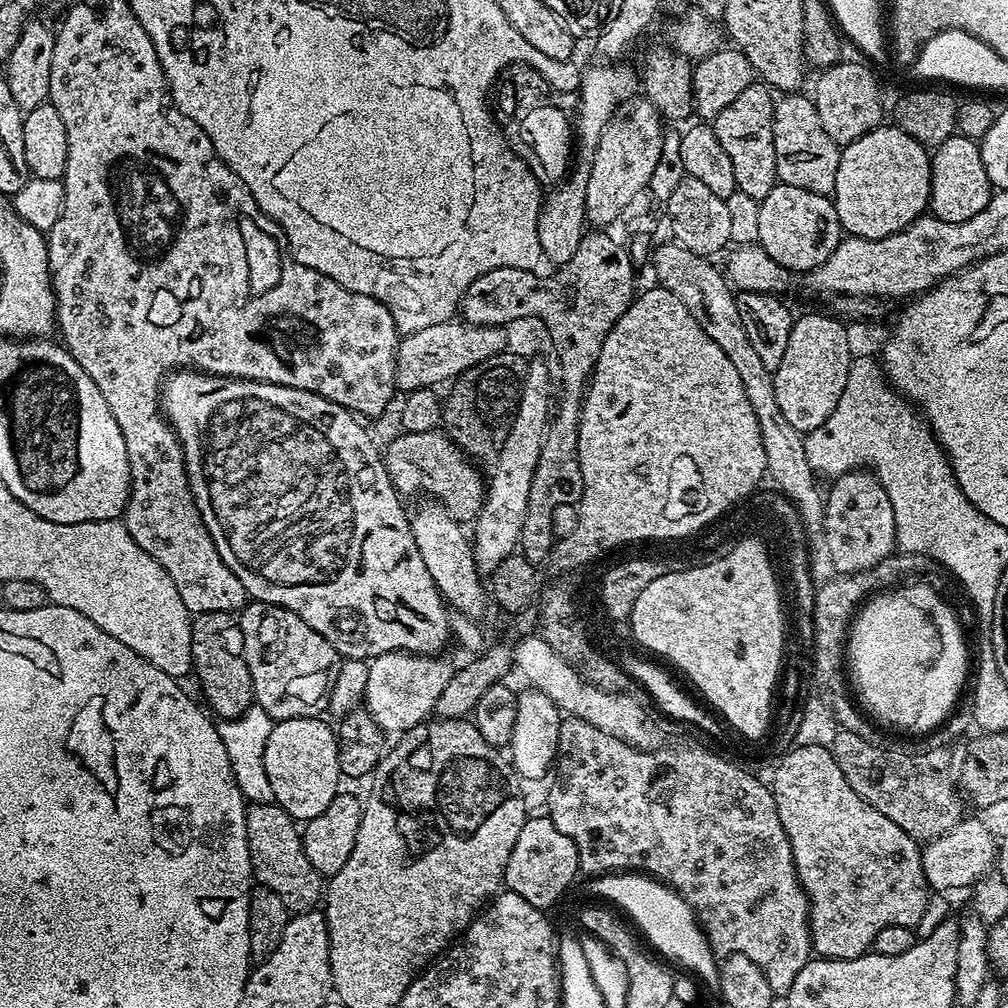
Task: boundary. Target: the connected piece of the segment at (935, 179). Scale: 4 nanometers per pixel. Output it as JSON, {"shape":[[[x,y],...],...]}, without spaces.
{"shape":[[[954,134],[934,149],[931,158],[928,199],[931,215],[938,217],[942,222],[957,224],[966,222],[966,218],[974,218],[978,210],[986,210],[994,189],[986,174],[986,166],[982,166],[982,154],[977,141]]]}

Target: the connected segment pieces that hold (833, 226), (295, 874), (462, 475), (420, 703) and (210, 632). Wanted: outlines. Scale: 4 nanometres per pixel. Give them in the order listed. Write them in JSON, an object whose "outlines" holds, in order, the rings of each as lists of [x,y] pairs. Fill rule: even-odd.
{"outlines":[[[[777,183],[770,194],[760,201],[758,244],[781,268],[803,274],[822,266],[822,262],[834,254],[841,239],[842,229],[836,205],[829,197],[819,196],[810,190],[798,190],[798,186]]],[[[249,803],[246,808],[246,838],[255,883],[278,894],[289,913],[313,911],[321,903],[326,884],[306,858],[301,829],[279,804]]],[[[401,431],[382,452],[384,469],[392,479],[401,497],[408,498],[415,492],[429,492],[444,505],[445,510],[461,522],[475,521],[484,504],[485,479],[475,463],[448,437],[447,431],[405,432]]],[[[387,652],[370,661],[362,700],[381,732],[403,734],[433,715],[438,694],[442,694],[454,671],[453,665],[440,659],[444,658],[415,652]]],[[[201,612],[192,618],[192,672],[200,683],[202,691],[208,695],[212,703],[213,713],[221,712],[224,718],[240,716],[252,707],[254,697],[252,694],[252,679],[250,678],[250,665],[246,659],[246,649],[242,646],[242,630],[239,619],[230,612]]]]}

